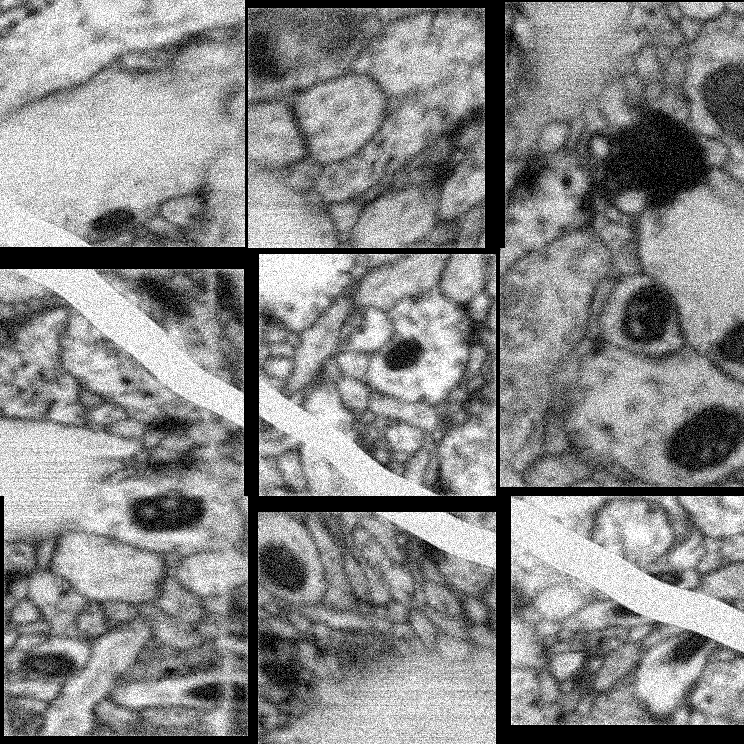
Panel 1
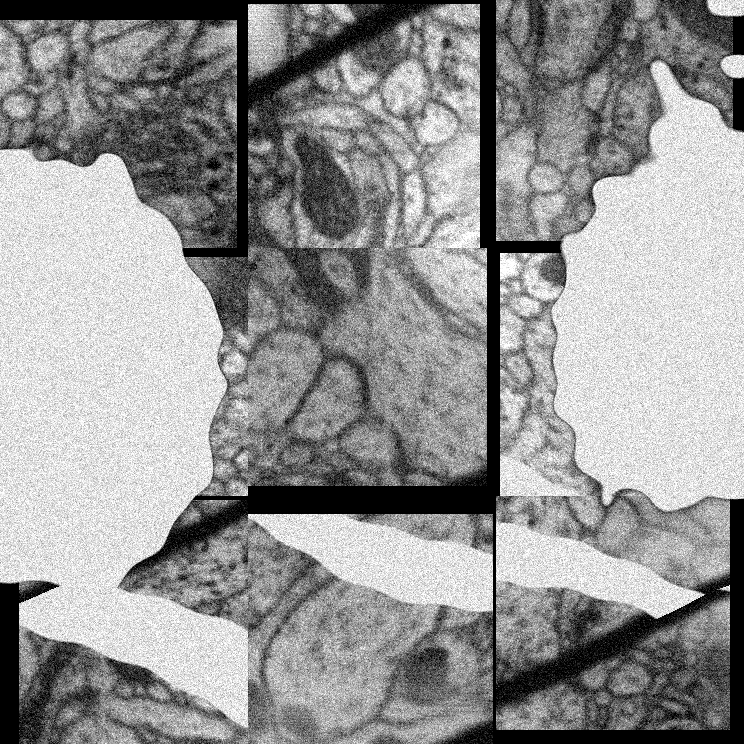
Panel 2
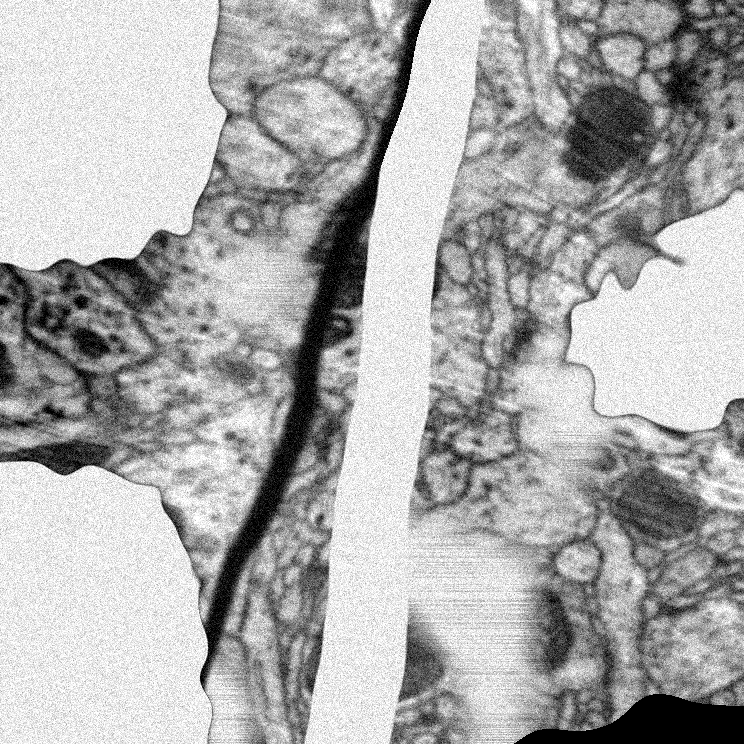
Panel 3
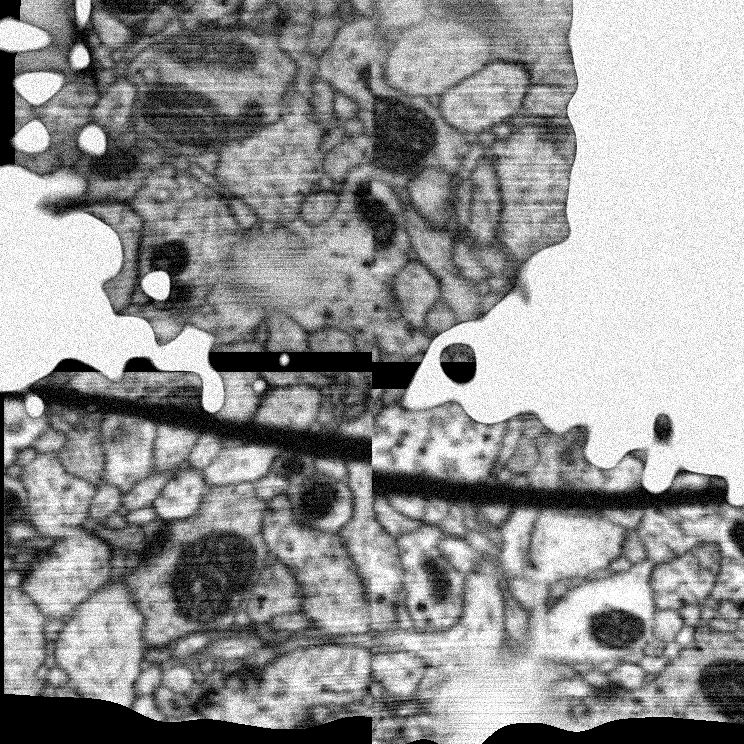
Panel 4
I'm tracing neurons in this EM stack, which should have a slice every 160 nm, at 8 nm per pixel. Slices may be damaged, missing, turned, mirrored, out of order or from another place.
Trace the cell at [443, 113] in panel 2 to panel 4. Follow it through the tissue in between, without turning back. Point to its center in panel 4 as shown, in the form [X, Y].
[180, 497]

